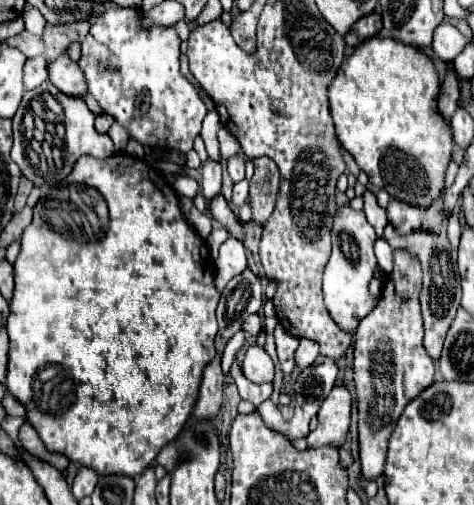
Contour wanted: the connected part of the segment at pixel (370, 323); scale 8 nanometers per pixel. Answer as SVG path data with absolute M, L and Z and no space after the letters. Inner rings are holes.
M394 249L394 269L382 277L382 295L378 305L360 321L354 337L354 385L356 385L356 399L358 399L358 439L360 439L360 465L364 479L376 479L386 461L386 447L392 429L396 427L404 407L418 397L426 387L434 383L434 363L428 357L422 337L424 337L424 323L422 323L422 307L420 307L420 293L422 293L422 267L416 255L408 249Z

